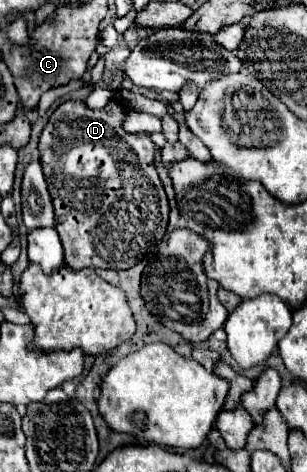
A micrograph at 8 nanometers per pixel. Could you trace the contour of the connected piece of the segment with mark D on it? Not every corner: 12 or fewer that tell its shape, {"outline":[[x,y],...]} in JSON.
{"outline":[[67,100],[41,166],[69,268],[127,270],[165,236],[149,134]]}

